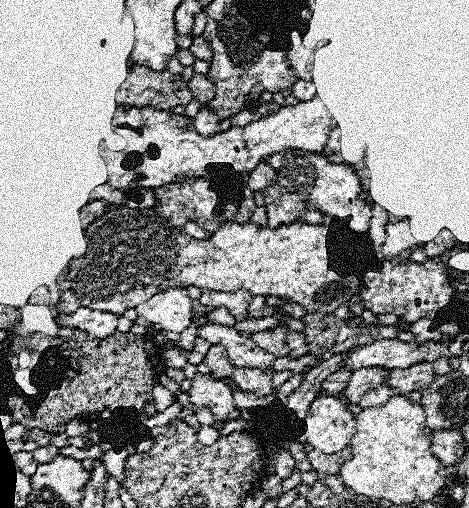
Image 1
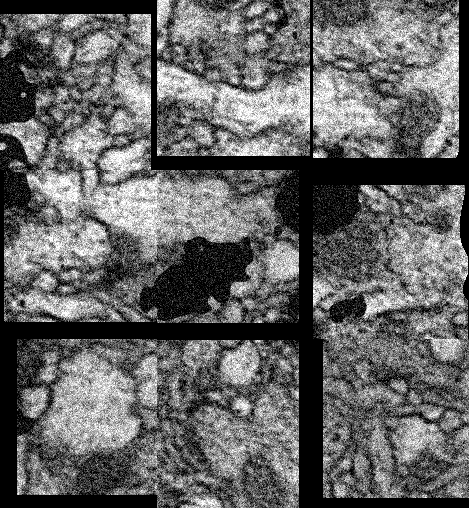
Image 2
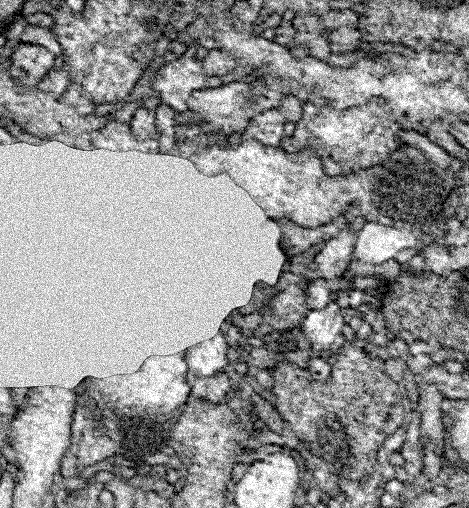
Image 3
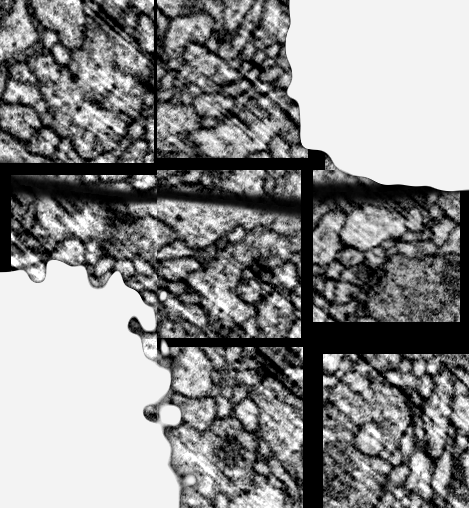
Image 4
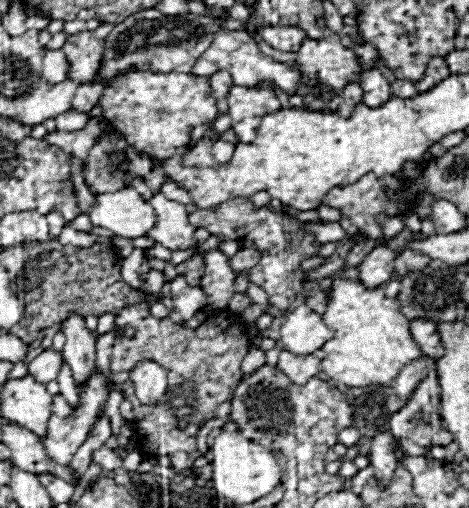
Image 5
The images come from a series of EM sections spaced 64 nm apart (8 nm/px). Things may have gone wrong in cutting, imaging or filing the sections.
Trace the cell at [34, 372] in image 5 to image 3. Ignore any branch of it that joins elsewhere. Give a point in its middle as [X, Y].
[452, 386]

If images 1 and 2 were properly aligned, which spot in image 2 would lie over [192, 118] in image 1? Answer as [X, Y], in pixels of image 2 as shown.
[267, 74]

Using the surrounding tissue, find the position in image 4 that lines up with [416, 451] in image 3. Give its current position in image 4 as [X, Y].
[422, 482]

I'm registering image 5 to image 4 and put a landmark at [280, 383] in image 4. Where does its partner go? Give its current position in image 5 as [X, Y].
[218, 337]

